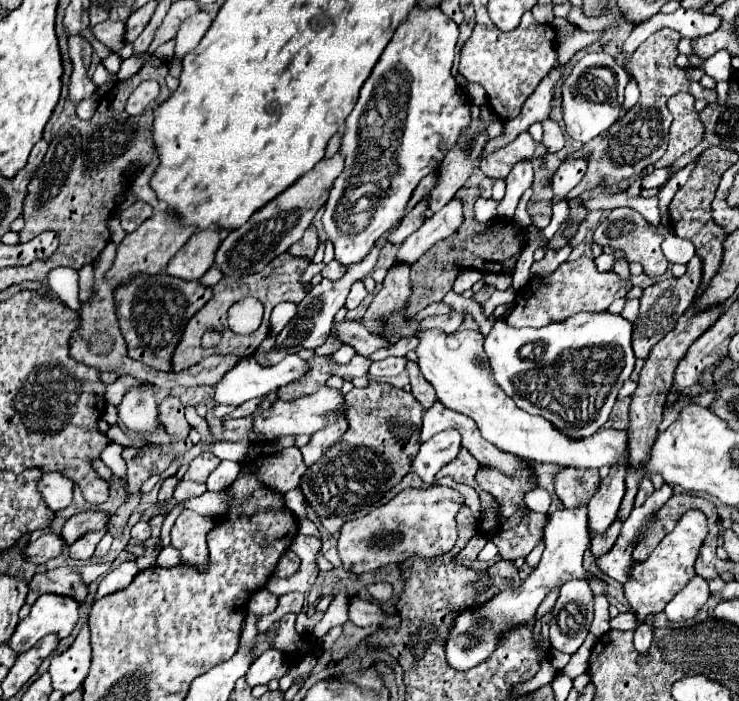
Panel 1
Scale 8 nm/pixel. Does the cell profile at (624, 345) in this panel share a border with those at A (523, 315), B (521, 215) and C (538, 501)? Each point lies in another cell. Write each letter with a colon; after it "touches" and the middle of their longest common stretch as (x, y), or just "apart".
A: touches (553, 320)
B: apart
C: apart

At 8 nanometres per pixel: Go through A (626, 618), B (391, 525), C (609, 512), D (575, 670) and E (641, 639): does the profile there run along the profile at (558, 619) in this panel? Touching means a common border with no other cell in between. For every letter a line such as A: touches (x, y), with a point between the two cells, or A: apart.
A: apart
B: apart
C: apart
D: touches (582, 643)
E: apart

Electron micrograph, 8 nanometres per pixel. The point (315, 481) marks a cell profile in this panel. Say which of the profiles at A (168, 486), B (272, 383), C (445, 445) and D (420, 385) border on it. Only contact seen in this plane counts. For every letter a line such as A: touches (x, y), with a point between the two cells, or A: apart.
A: apart
B: apart
C: touches (414, 457)
D: touches (418, 401)

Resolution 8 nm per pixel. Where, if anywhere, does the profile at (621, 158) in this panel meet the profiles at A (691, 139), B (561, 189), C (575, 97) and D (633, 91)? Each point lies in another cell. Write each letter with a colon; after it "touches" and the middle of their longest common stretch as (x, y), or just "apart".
A: touches (674, 95)
B: touches (583, 174)
C: touches (597, 135)
D: touches (639, 96)

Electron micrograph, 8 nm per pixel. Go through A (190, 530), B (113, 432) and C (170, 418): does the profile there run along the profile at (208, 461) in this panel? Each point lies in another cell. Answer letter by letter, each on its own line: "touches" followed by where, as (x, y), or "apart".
A: apart
B: apart
C: apart

